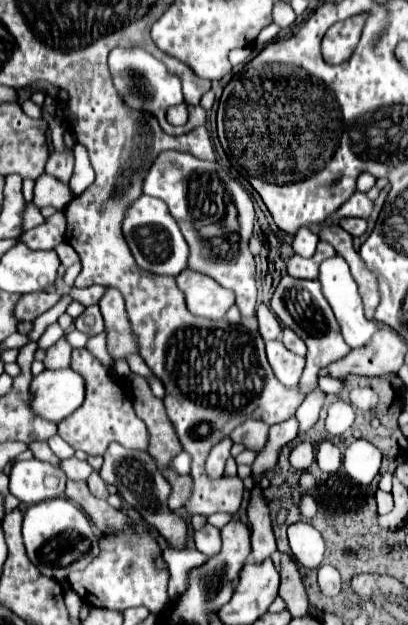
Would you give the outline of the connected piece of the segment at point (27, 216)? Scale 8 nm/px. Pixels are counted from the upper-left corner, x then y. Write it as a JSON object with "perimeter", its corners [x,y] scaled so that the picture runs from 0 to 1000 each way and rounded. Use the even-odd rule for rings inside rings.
{"perimeter":[[[69,323],[59,333],[59,352],[64,352],[64,365],[83,365],[108,355],[108,346],[98,342],[98,336],[78,323]]]}

